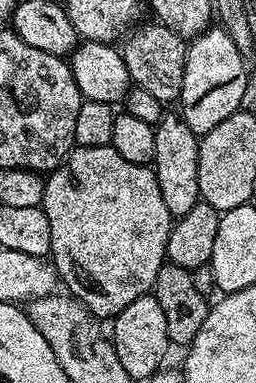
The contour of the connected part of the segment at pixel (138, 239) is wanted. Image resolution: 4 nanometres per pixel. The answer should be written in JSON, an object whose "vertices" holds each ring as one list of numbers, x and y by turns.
{"vertices":[[75,146,62,164,45,176,46,188,42,198,42,211,48,217,48,229,52,229,52,245,49,258,58,270,58,278,61,286,75,299,81,301,84,306,90,308,90,312,98,316,99,320,110,321,119,315,124,305,132,305,136,297,149,295,154,290,156,273,160,273,162,264,167,262,166,250,168,249,168,233,172,226,172,216,168,213,168,205,164,205,164,196,160,194,160,185,153,166,136,165,132,161,120,157,114,147,79,147]]}

